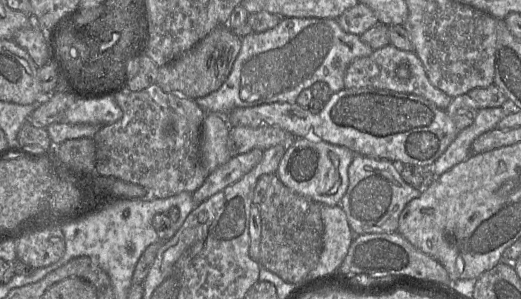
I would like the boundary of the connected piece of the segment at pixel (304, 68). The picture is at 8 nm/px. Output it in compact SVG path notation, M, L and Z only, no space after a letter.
M282 18L273 29L261 33L251 33L242 38L240 52L232 70L216 91L194 99L206 112L226 115L235 108L253 107L268 103L296 103L297 97L304 89L316 82L326 83L333 93L343 90L344 75L347 67L361 57L369 56L374 50L360 36L345 32L337 19L331 18Z

